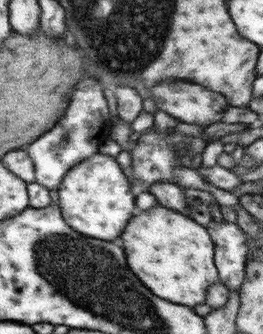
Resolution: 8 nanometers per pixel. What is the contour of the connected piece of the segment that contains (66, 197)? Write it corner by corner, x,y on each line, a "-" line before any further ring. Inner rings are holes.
95,153
85,161
73,165
62,178
58,193
58,207
63,218
73,231
85,235
87,239
101,239
113,241
121,235
127,221
133,217
135,201
129,191
129,183
120,164
113,161
114,157
107,157

